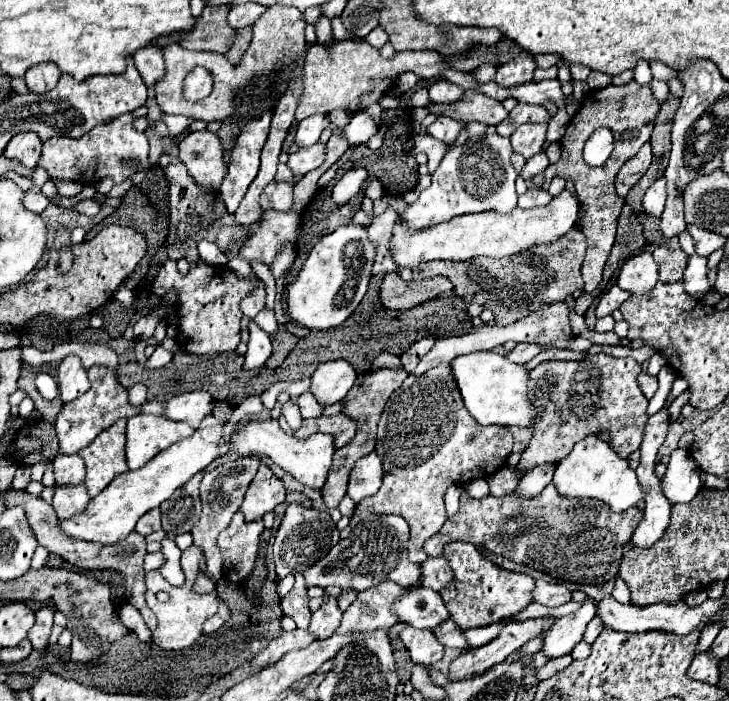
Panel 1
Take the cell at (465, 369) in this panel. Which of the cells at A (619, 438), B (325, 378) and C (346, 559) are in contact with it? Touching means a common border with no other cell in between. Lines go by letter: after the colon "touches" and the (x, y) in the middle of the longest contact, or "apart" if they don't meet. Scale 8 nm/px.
A: touches (534, 401)
B: apart
C: apart

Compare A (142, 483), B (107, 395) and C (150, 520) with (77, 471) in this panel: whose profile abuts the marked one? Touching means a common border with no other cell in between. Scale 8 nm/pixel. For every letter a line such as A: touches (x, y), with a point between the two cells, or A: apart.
A: apart
B: touches (67, 454)
C: apart

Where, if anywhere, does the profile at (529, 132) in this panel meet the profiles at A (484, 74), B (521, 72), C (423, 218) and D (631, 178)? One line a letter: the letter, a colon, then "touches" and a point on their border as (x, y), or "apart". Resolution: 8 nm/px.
A: apart
B: apart
C: touches (511, 144)
D: apart

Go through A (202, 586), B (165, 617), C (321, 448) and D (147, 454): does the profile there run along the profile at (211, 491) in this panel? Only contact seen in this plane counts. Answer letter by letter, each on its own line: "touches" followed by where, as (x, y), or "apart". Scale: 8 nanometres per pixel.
A: touches (208, 577)
B: touches (201, 553)
C: touches (248, 455)
D: apart

